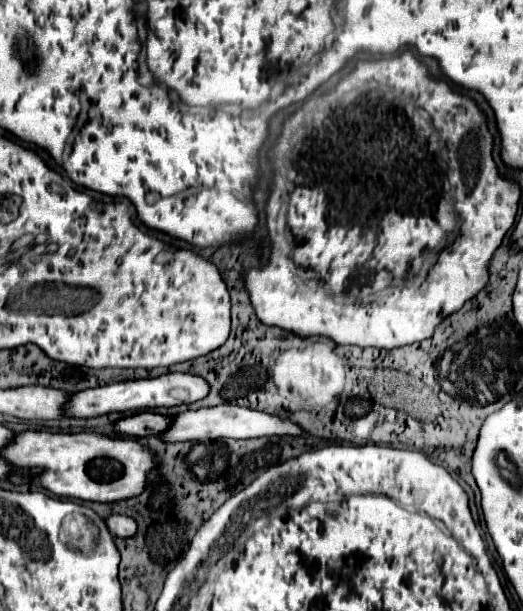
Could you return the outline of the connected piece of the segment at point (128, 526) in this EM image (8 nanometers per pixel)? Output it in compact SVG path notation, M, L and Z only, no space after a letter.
M110 516L110 518L106 518L106 524L108 524L110 532L120 538L132 538L132 536L136 536L136 530L138 530L136 520L130 516Z

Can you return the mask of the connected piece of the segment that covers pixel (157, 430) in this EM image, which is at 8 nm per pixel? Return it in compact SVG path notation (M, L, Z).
M140 412L136 416L122 418L116 424L116 430L120 434L140 438L140 436L150 436L150 434L162 434L162 430L166 430L170 424L172 424L170 416L162 416L154 412Z

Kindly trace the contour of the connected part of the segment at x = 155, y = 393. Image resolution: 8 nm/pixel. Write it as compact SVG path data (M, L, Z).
M168 372L168 374L162 374L158 378L150 378L150 380L130 380L130 382L118 382L118 384L78 392L68 402L66 412L72 418L92 418L92 416L102 416L102 414L110 414L110 412L146 410L146 408L160 408L160 406L170 408L170 406L198 402L198 400L206 398L208 392L210 392L210 386L202 376Z

